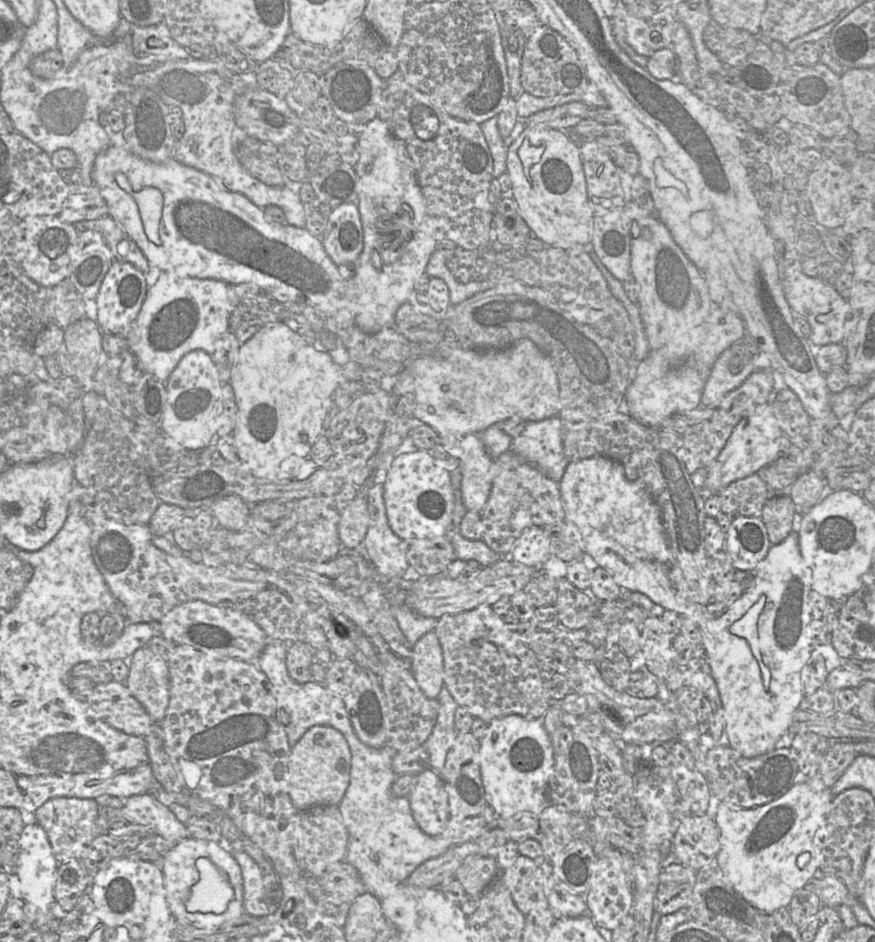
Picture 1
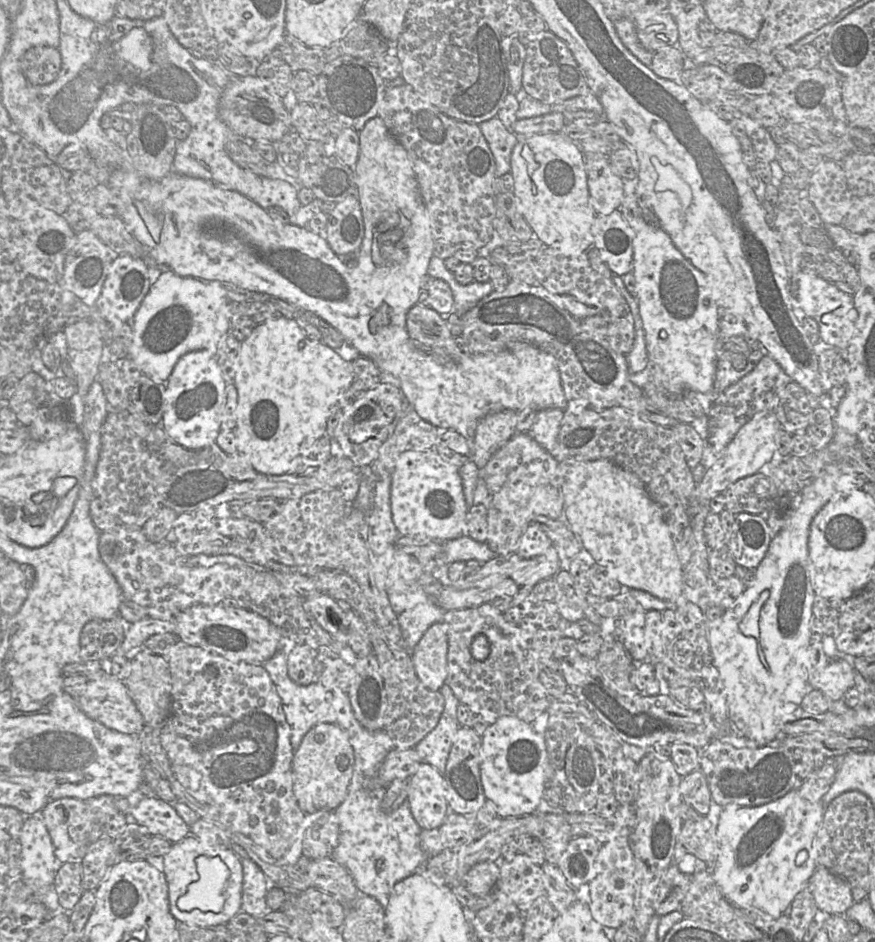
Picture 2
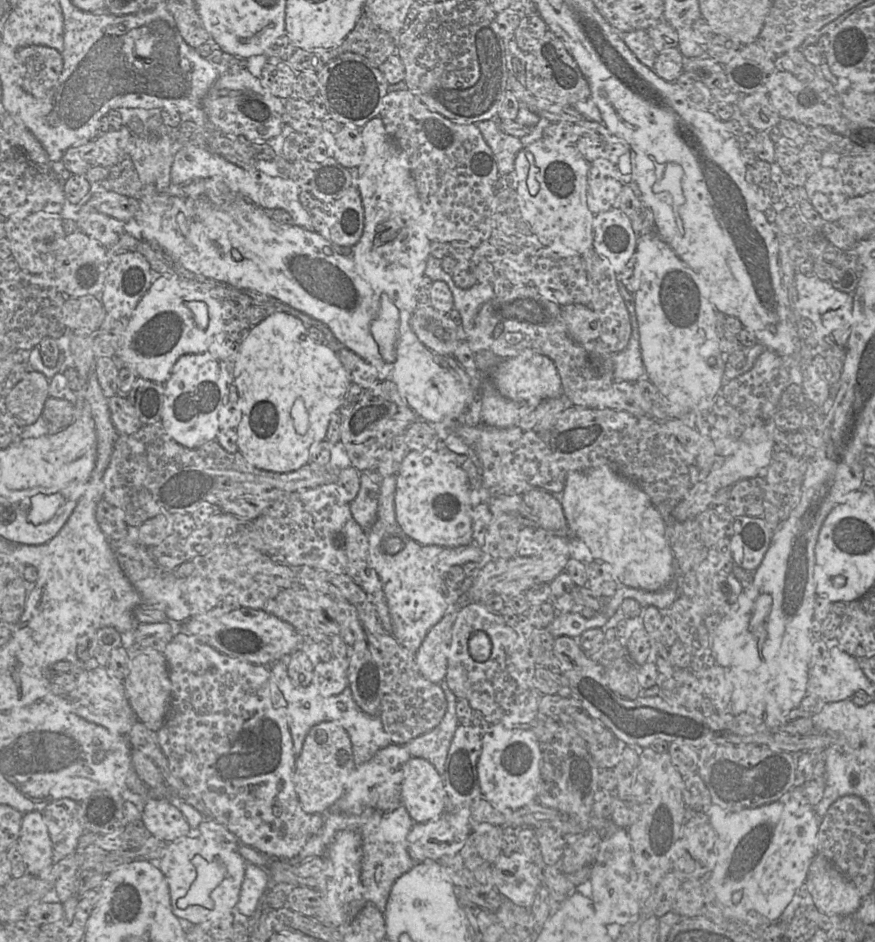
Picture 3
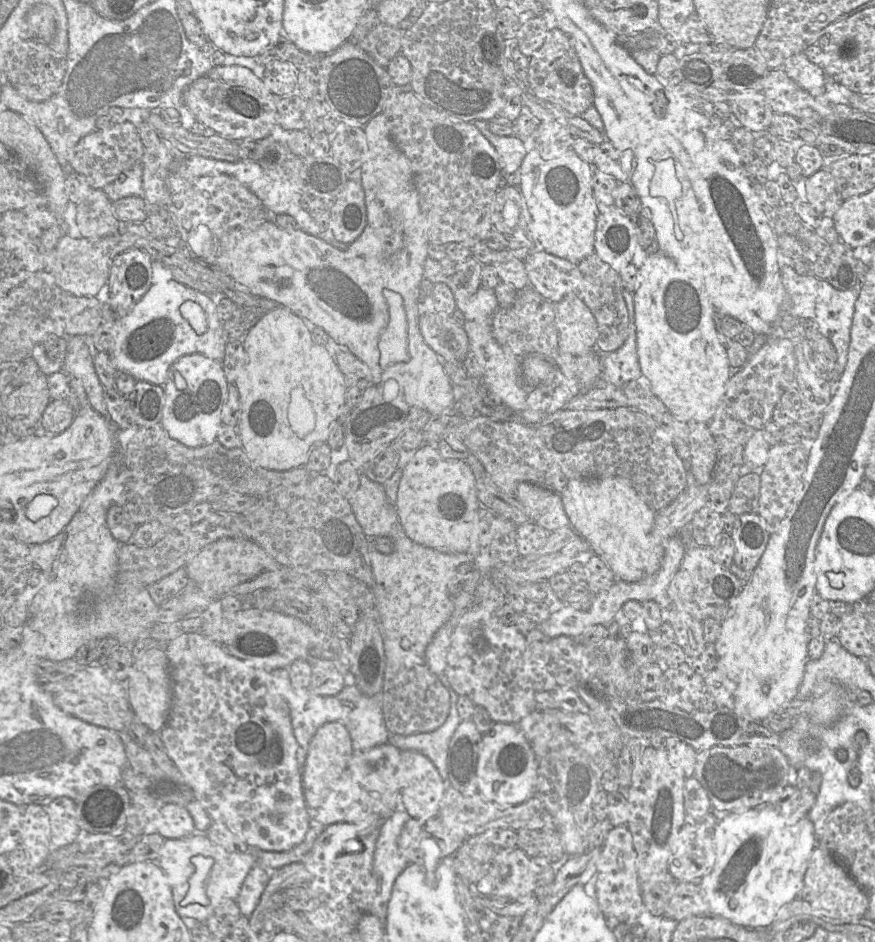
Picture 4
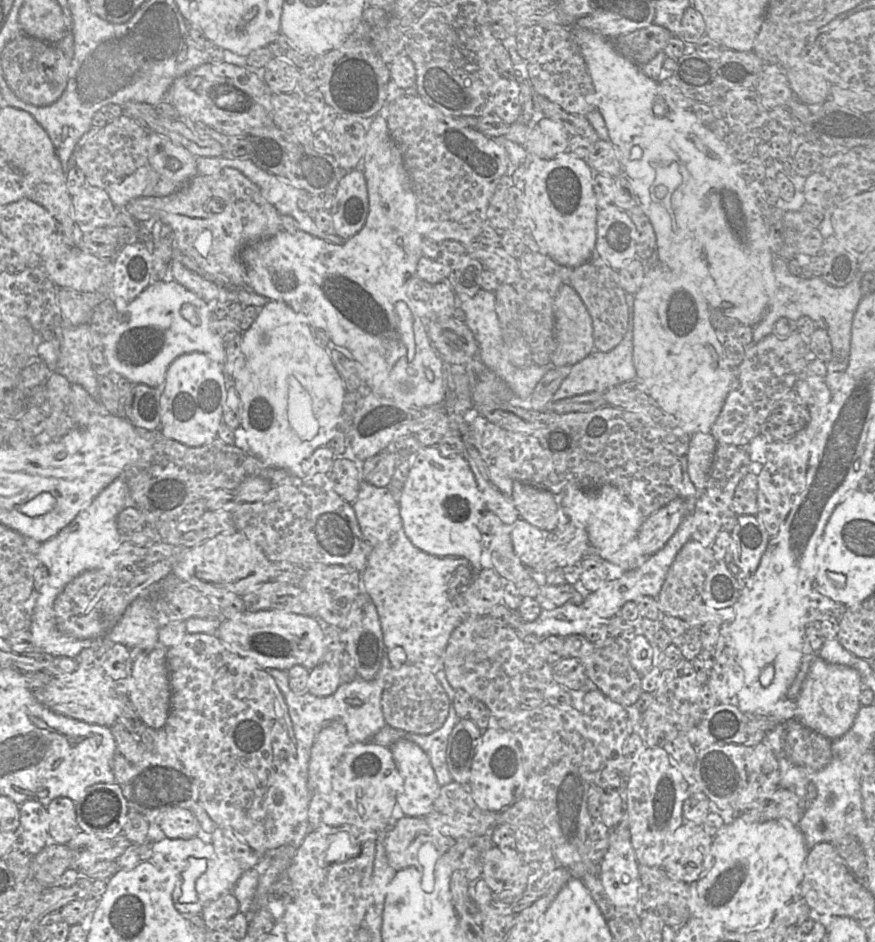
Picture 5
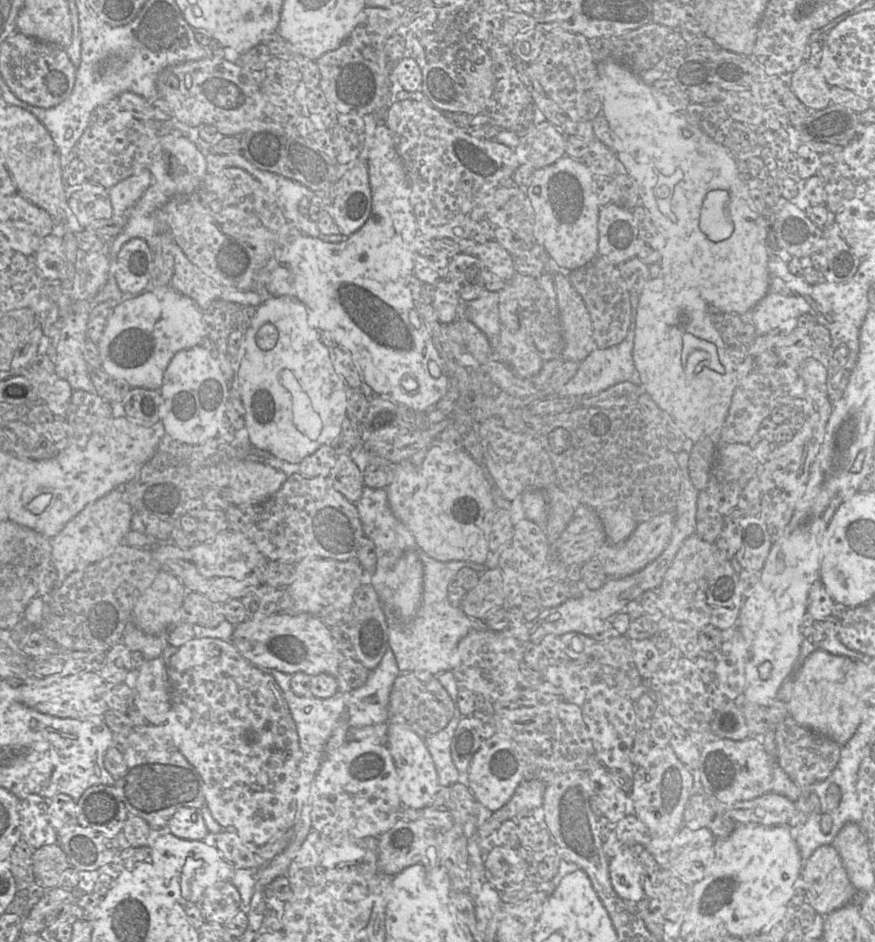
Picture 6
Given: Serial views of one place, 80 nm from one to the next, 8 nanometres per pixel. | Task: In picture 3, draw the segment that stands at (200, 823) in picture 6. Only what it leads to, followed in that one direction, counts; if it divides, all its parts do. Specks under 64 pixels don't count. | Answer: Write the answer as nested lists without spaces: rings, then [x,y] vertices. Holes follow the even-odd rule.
[[[167,797],[148,798],[141,813],[141,823],[149,833],[167,843],[191,834],[186,818]]]

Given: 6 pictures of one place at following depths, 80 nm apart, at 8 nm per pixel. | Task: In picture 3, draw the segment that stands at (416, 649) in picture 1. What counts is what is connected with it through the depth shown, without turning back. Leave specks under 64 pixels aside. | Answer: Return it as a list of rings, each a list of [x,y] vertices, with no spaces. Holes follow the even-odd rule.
[[[451,605],[442,619],[426,634],[415,654],[415,662],[421,675],[432,683],[445,679],[452,627],[461,606]]]

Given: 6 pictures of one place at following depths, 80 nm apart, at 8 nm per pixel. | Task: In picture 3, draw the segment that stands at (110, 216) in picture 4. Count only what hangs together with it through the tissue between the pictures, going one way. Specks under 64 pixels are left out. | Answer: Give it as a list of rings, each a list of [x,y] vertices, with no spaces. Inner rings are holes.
[[[99,212],[84,214],[77,223],[80,231],[96,239],[106,248],[112,247],[126,233],[126,222]]]

